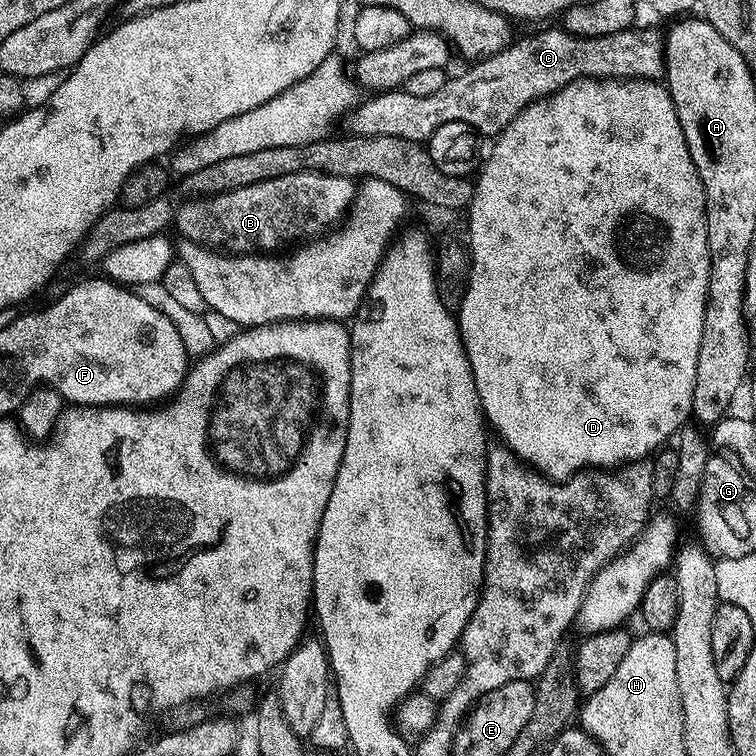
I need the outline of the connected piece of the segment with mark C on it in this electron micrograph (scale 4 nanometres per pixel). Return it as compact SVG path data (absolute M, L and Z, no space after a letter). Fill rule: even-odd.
M561 27L548 28L545 32L536 32L532 37L524 36L514 44L509 43L499 52L485 56L468 66L464 76L445 79L438 94L426 98L412 96L403 90L384 90L373 100L368 100L356 112L352 120L351 131L356 136L393 136L413 142L426 142L438 130L438 126L447 124L465 124L470 126L481 137L495 137L509 122L528 104L540 100L551 92L557 92L573 80L585 78L624 78L632 73L635 77L659 81L665 75L664 50L665 37L656 28L644 28L641 32L629 30L616 32L612 36L571 36Z

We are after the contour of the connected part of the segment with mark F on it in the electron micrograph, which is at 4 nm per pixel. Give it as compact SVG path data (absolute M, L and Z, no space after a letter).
M101 278L102 280L92 280L89 284L84 282L76 282L71 286L76 289L76 292L68 288L72 296L66 292L61 291L51 302L56 305L53 308L48 304L52 312L47 312L44 307L41 311L44 316L38 316L32 310L32 320L28 320L28 324L17 324L16 328L12 328L12 352L24 352L24 360L28 360L28 372L32 372L38 382L46 382L53 384L55 395L61 401L67 402L72 406L83 406L86 408L103 408L105 406L152 406L157 402L163 401L165 398L171 398L180 390L181 381L183 381L189 367L190 357L188 352L184 349L183 343L176 334L170 334L168 337L156 336L156 320L158 321L158 313L147 305L137 293L132 290L124 289L117 283L113 283L108 278Z

